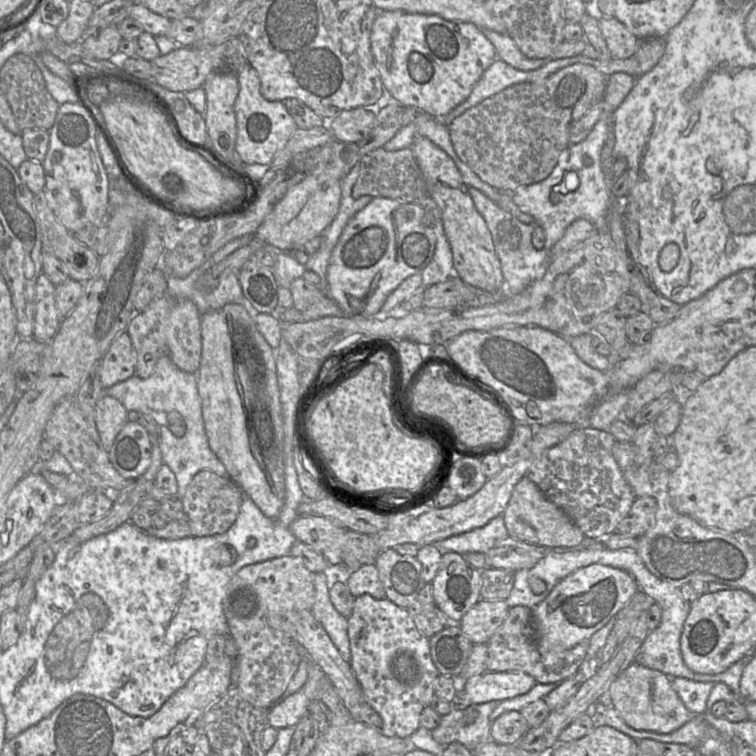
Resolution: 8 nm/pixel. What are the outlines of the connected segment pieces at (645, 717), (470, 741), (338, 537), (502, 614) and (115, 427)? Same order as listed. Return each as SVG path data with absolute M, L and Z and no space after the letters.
M636 662L631 663L620 673L611 683L608 692L612 706L620 713L624 721L635 730L668 734L679 729L696 716L687 709L673 689L668 675Z
M490 701L470 704L460 711L451 710L447 715L441 716L439 726L431 731L431 735L441 745L459 742L474 752L477 746L491 740L490 714L499 703L500 701Z
M324 516L297 517L290 525L296 539L321 554L329 565L342 563L346 530Z
M481 598L463 615L459 626L472 644L487 644L506 619L509 608L504 600Z
M103 394L95 405L95 424L100 440L108 451L127 422L128 410L116 398Z

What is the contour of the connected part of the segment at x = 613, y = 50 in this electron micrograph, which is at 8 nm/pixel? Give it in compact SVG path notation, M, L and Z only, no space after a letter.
M603 16L598 21L611 59L627 59L634 55L639 38L614 17Z

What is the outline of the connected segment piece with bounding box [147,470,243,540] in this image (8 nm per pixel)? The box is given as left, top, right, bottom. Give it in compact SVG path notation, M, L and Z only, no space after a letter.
M202 470L198 472L187 487L182 497L183 510L188 517L187 522L172 521L168 522L162 528L151 527L147 533L164 540L177 540L185 537L204 537L226 532L235 522L242 502L243 491L241 488L227 475L219 476L212 471Z

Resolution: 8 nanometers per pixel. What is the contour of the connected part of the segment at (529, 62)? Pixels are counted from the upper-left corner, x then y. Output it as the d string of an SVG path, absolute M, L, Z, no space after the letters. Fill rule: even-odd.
M481 29L481 30L483 34L491 41L491 43L495 47L497 57L498 57L497 59L503 60L504 62L508 63L514 68L517 68L522 71L535 70L542 67L547 62L547 60L553 60L553 59L528 58L521 52L521 50L519 49L515 41L507 33L506 34L499 33L489 29Z

